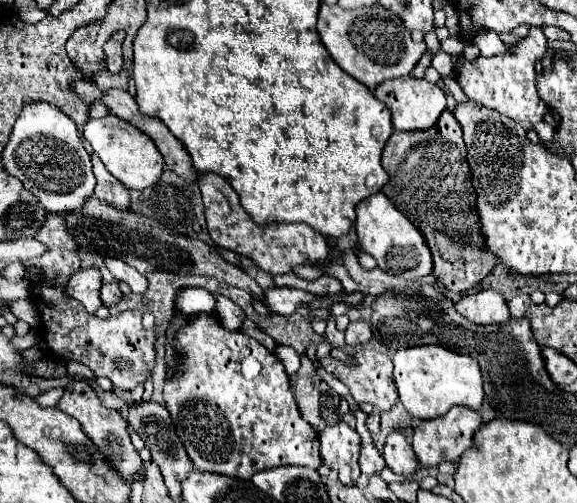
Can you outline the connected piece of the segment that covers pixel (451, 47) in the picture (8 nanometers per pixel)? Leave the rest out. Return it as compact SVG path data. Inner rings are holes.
M448 38L440 44L440 48L446 52L446 54L460 54L464 50L464 40L462 38Z

